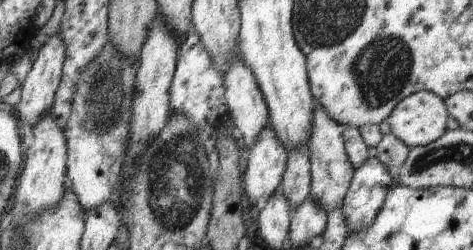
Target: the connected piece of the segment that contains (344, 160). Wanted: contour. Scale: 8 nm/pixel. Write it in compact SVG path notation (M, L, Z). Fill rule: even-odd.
M319 105L314 109L313 116L310 140L307 144L311 171L310 197L328 213L342 204L353 178L354 168L349 162L342 137L345 126L334 121Z

